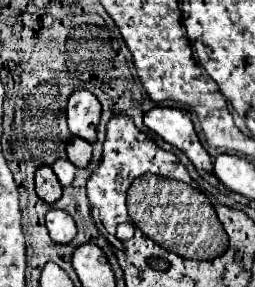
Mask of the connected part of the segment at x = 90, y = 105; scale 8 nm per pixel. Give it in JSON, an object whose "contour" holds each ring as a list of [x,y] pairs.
{"contour":[[[84,88],[74,90],[68,96],[66,104],[66,118],[70,132],[88,142],[96,142],[96,126],[100,122],[100,110],[102,106],[92,92]]]}

